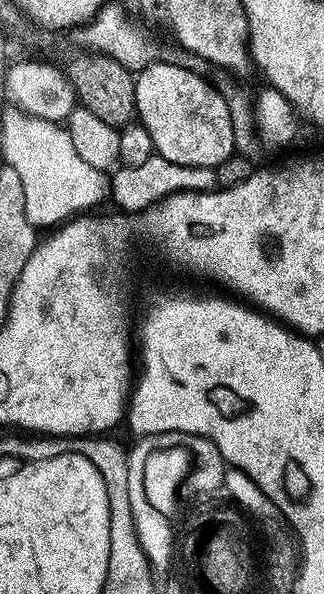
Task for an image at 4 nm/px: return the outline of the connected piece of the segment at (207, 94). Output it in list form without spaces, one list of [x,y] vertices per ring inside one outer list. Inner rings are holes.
[[[157,59],[145,69],[135,74],[136,78],[136,115],[139,124],[148,129],[150,139],[157,154],[172,163],[186,167],[206,167],[216,169],[236,149],[232,116],[228,97],[220,94],[204,77],[199,77],[184,65],[171,65],[168,61]]]

